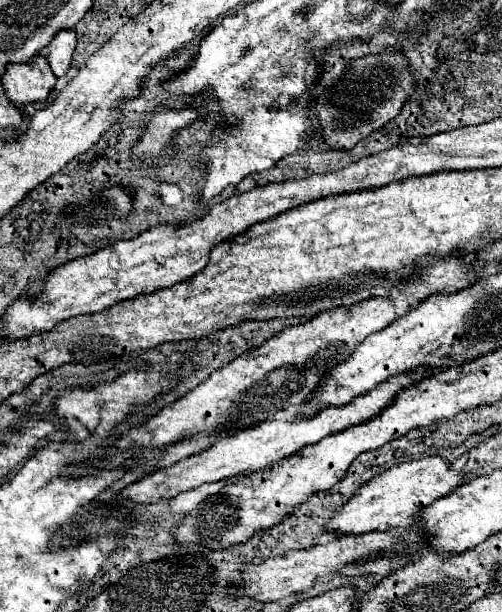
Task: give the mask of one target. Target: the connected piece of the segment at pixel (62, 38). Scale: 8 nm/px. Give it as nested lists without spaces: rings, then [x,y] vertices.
[[[62,30],[60,34],[54,36],[54,40],[46,48],[40,50],[40,54],[46,56],[52,72],[60,78],[70,68],[74,48],[76,48],[76,32],[74,30]]]

